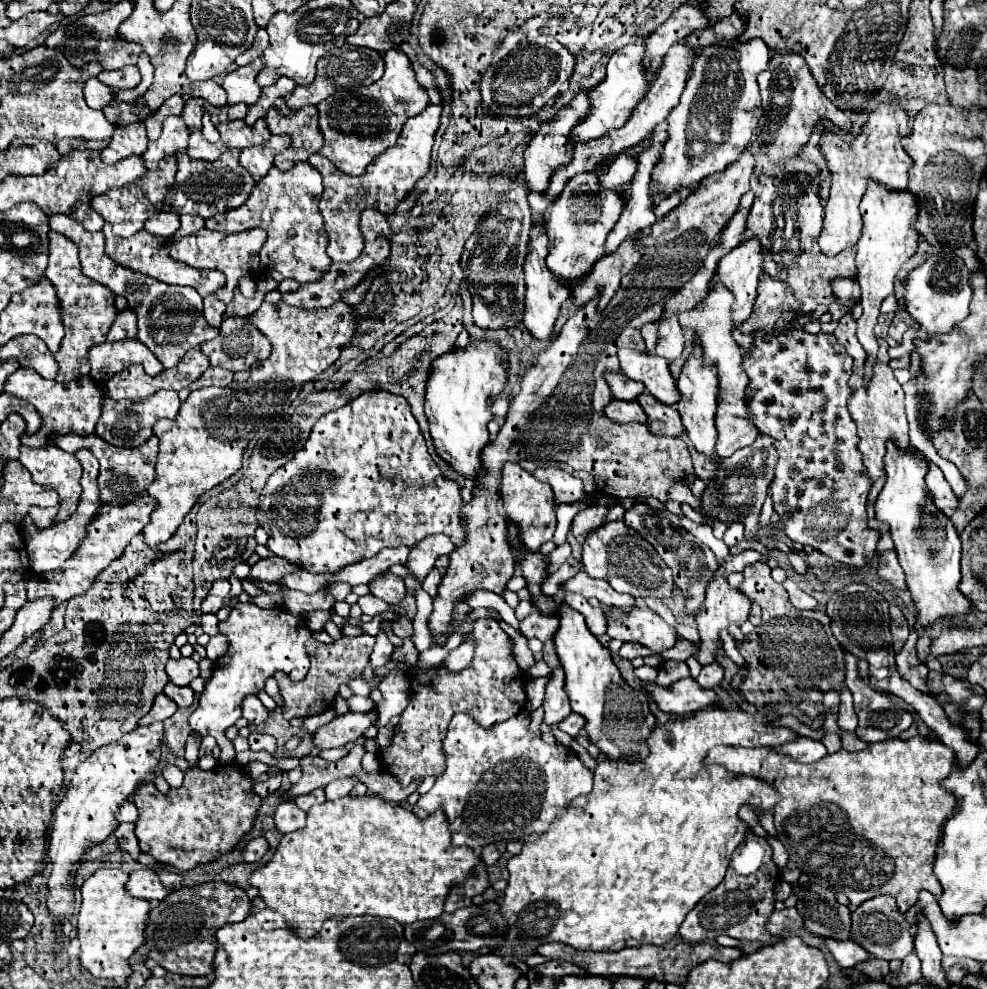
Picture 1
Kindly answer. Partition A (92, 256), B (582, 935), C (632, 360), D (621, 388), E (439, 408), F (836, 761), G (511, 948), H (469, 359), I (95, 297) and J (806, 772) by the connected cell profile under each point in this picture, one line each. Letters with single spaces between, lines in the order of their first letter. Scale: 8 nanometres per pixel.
A
B G
C
D
E H
F J
I

